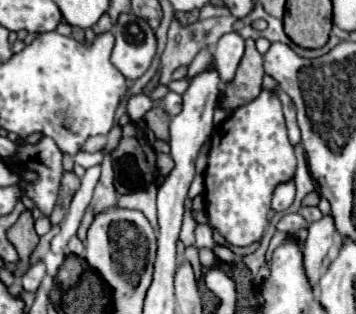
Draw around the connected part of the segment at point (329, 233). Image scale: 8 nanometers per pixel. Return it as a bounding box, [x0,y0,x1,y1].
[304,216,336,290]

